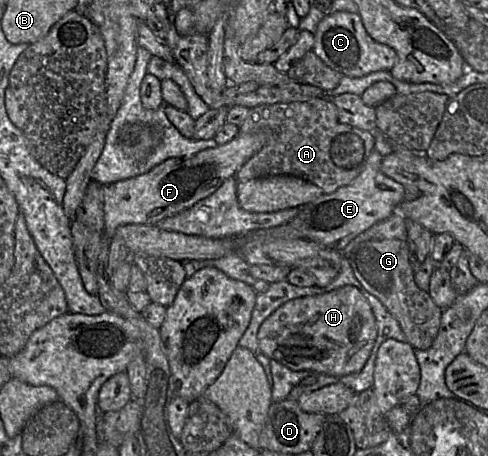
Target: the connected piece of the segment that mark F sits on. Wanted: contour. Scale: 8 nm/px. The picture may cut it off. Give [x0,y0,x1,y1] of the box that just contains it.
[104,131,274,248]

